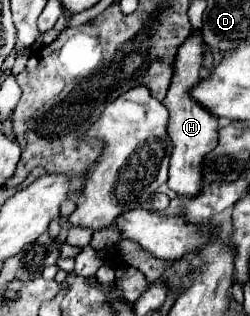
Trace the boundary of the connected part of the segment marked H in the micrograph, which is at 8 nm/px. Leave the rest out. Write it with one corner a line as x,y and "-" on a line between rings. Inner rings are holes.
197,31
197,33
191,33
191,37
187,37
179,45
171,85
163,99
163,105
169,111
167,133
173,141
167,185
177,195
185,195
185,197
187,195
193,197
199,193
199,189
201,189
201,161
203,161
205,153
209,153
209,149
213,149
217,145
217,127
219,127
217,117
189,95
191,89
197,87
197,83
201,83
199,71
203,67
203,61
205,61
205,41
203,41
201,31

